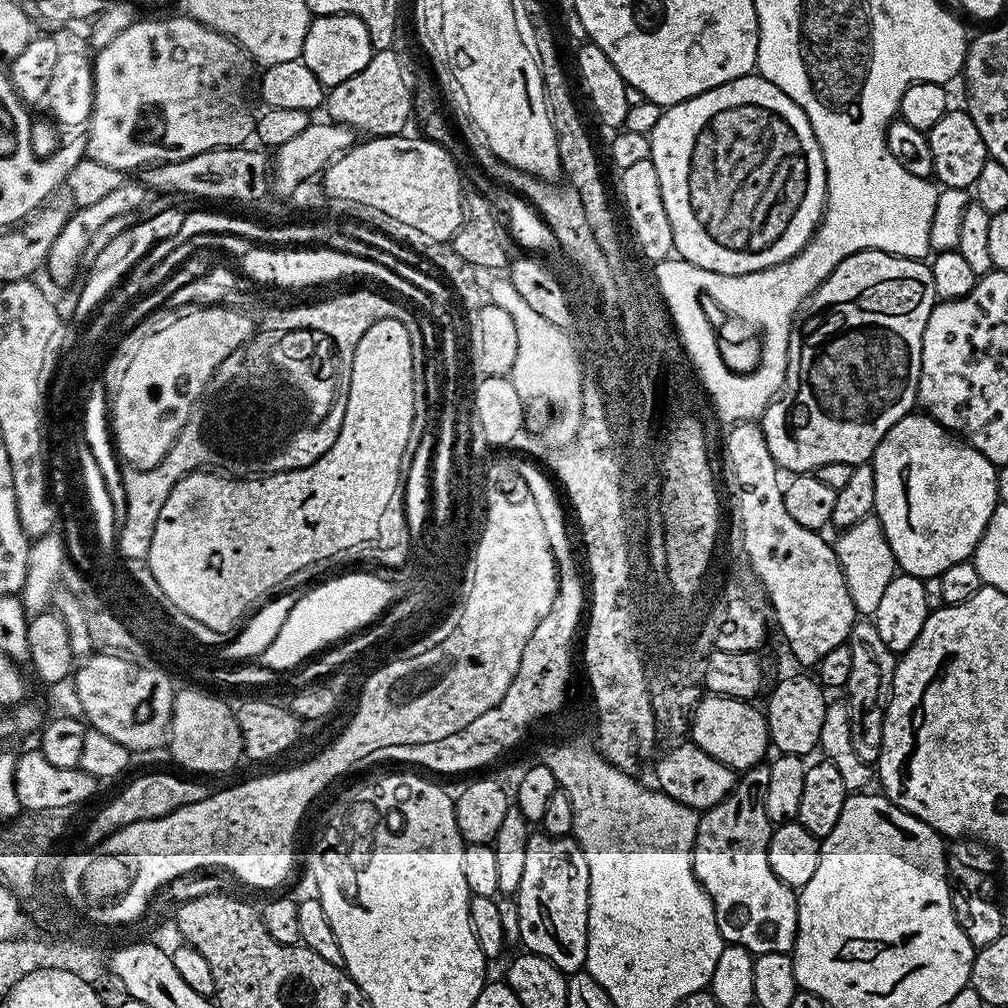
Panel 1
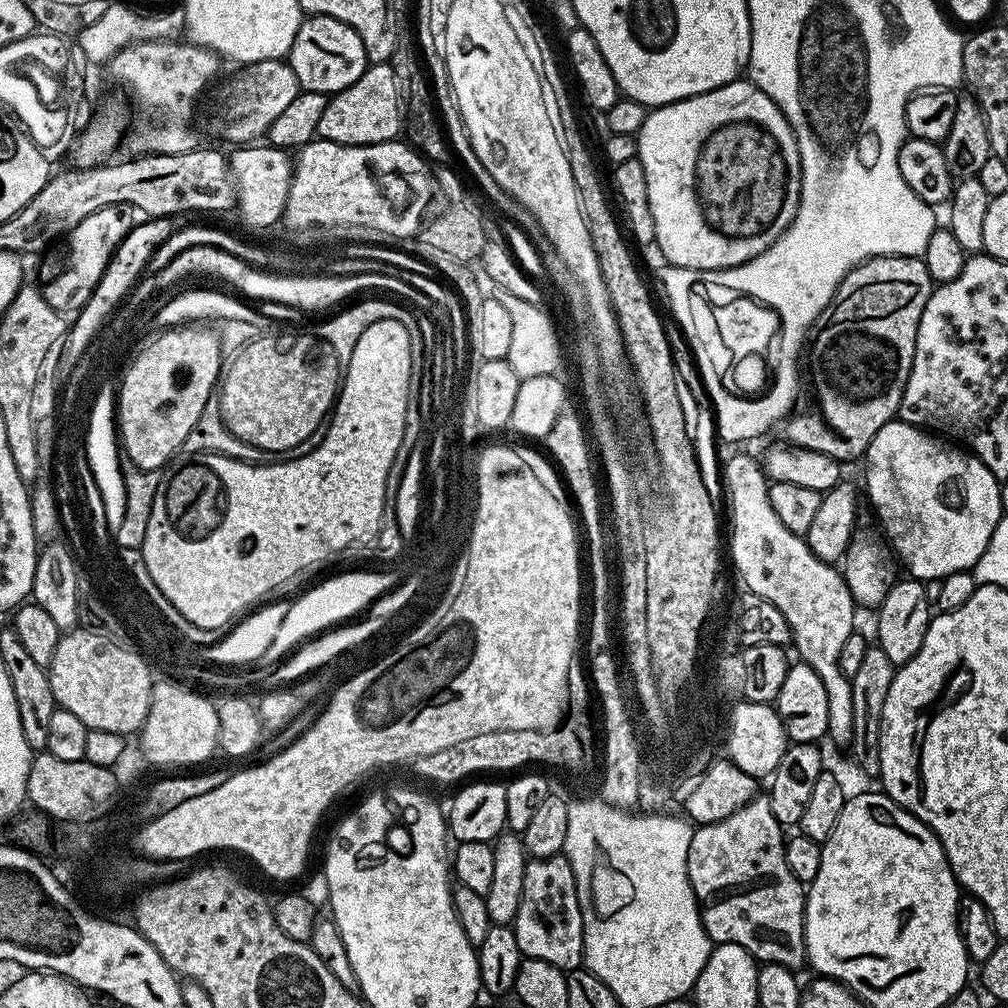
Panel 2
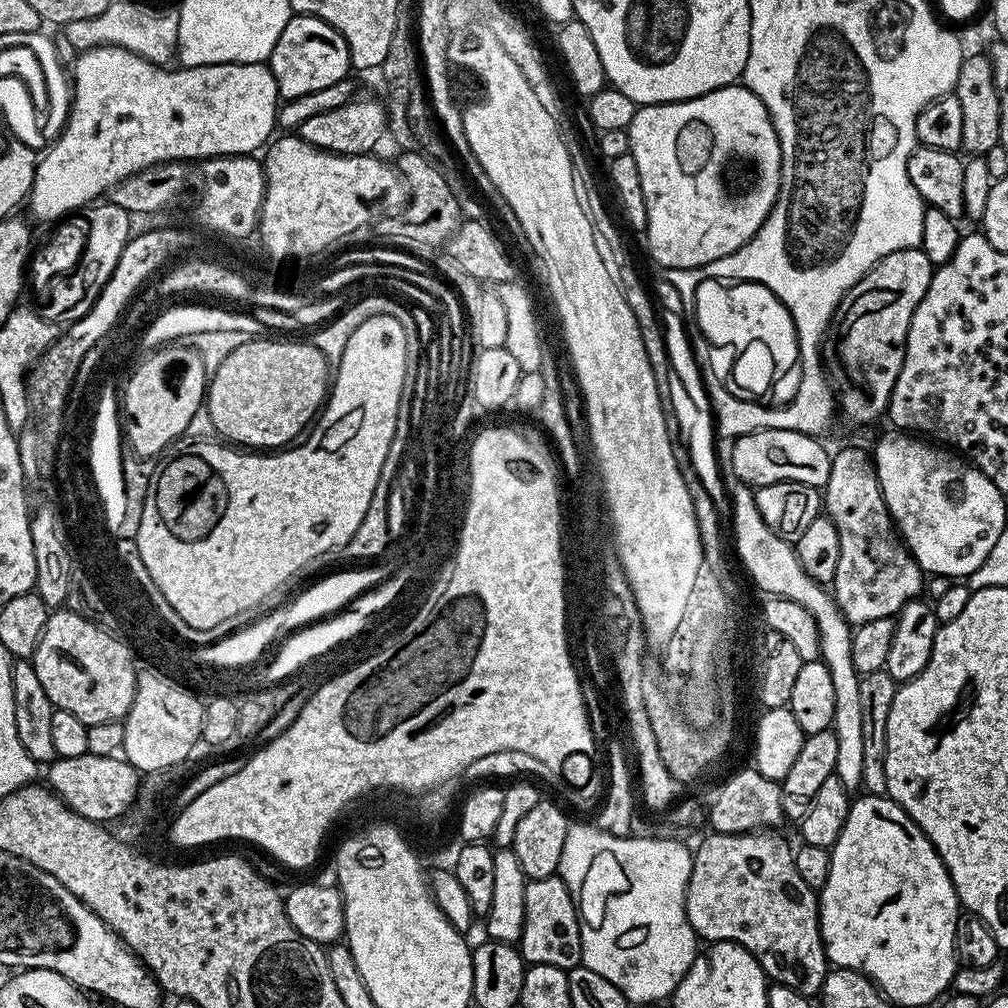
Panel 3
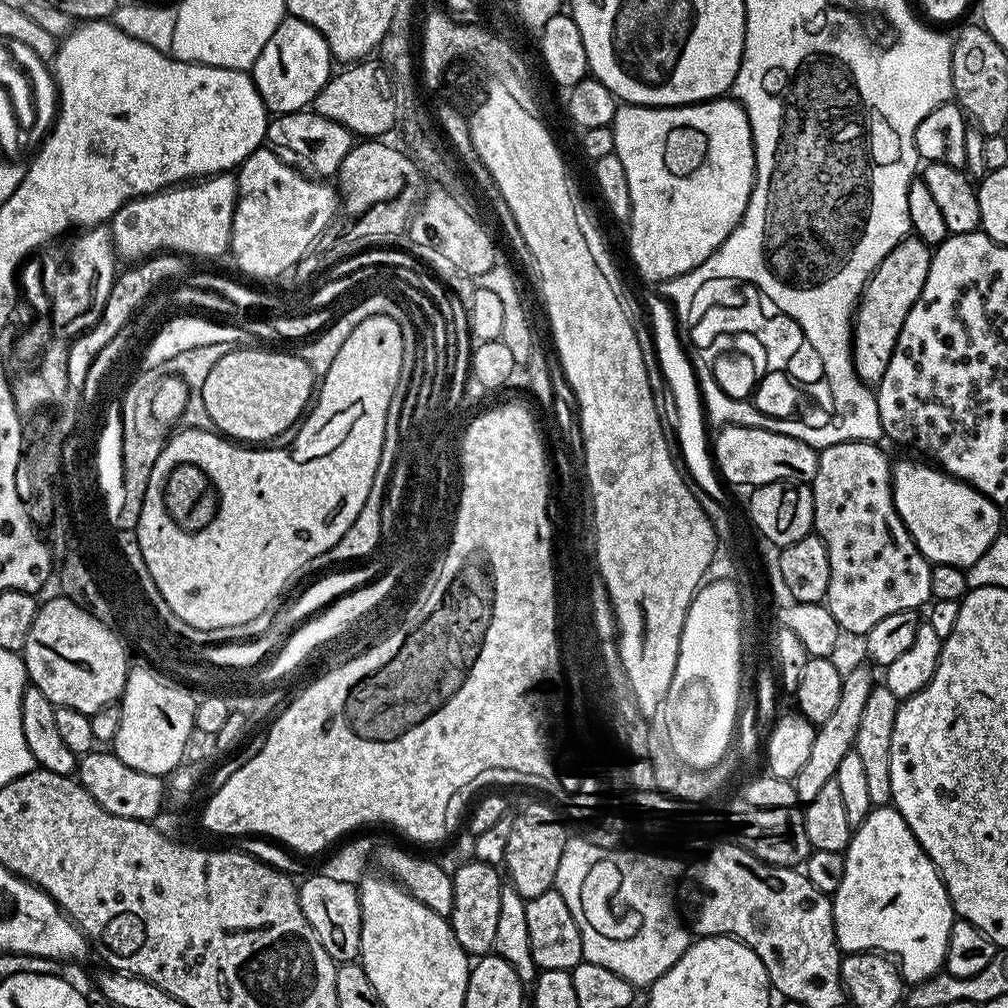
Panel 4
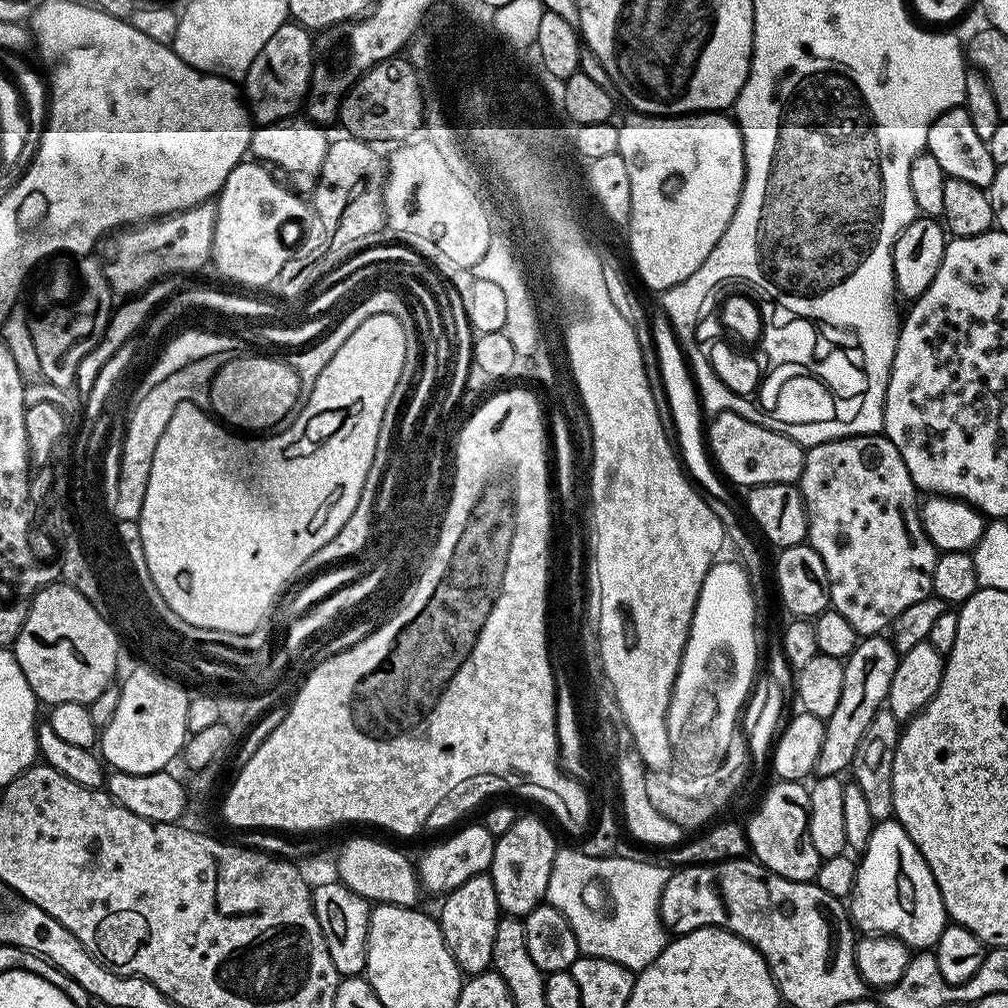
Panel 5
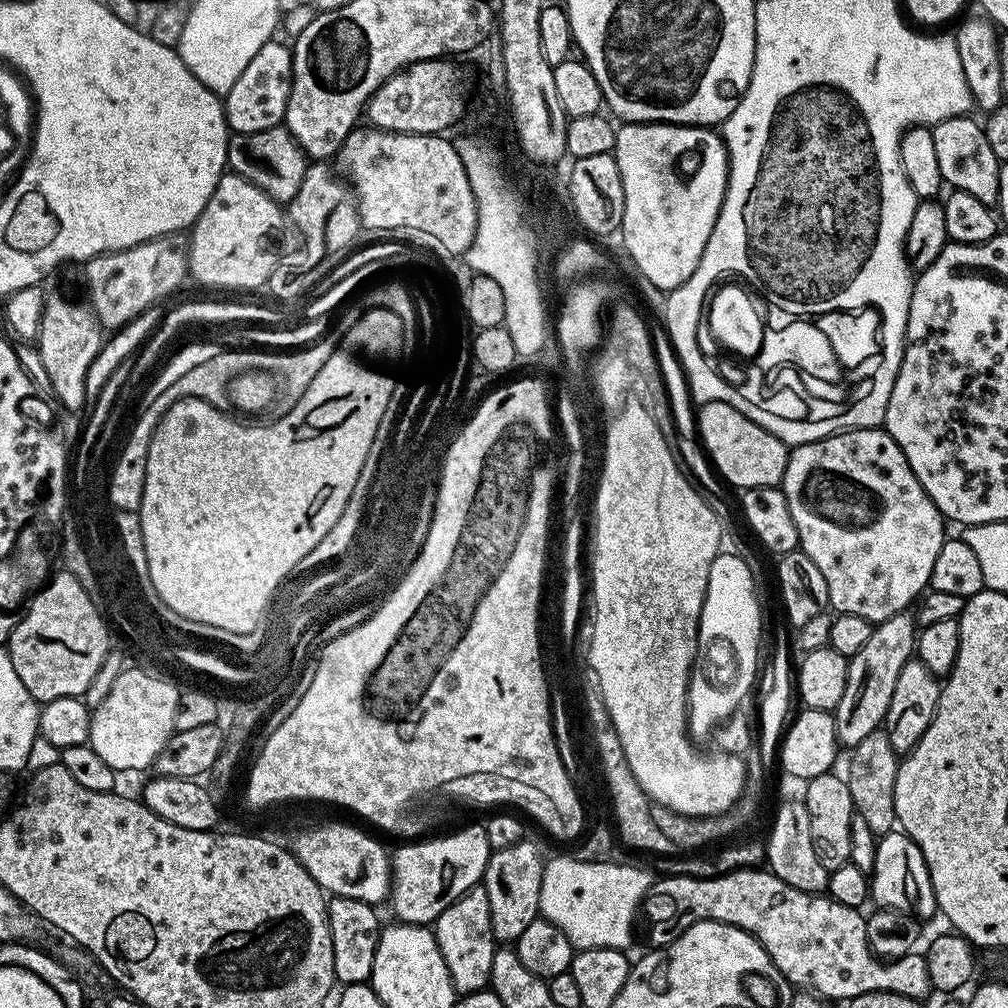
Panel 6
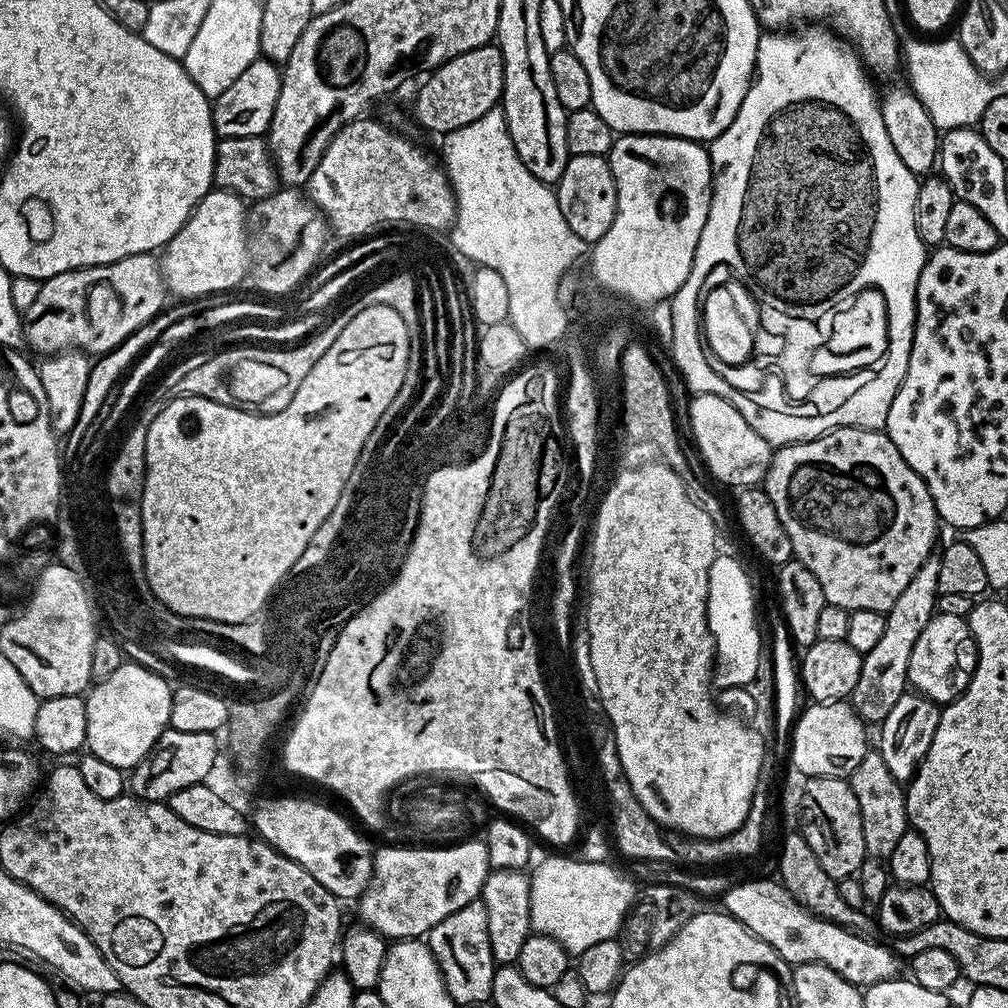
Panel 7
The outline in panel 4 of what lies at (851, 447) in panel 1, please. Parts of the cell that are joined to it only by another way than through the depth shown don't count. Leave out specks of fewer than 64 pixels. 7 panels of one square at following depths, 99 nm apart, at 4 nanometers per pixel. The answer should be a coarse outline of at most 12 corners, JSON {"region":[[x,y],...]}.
{"region":[[901,240],[854,314],[856,375],[879,385],[933,249]]}

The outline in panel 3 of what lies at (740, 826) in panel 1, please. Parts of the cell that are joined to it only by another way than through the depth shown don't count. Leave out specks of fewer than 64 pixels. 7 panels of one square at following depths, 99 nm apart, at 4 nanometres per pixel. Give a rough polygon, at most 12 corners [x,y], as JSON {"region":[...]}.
{"region":[[772,830],[694,848],[704,942],[809,998],[830,971],[818,896]]}

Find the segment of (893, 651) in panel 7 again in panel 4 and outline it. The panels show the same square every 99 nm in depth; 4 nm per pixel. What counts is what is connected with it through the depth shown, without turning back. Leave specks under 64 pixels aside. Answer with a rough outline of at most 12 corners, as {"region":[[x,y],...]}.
{"region":[[864,668],[844,676],[838,707],[816,728],[810,758],[790,781],[814,802],[855,749],[870,698]]}

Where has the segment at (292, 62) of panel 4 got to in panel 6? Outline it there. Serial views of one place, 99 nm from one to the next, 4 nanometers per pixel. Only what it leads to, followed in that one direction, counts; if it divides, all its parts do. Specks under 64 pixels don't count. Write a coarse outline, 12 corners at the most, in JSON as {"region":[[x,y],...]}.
{"region":[[269,40],[223,97],[233,133],[284,123],[292,50]]}

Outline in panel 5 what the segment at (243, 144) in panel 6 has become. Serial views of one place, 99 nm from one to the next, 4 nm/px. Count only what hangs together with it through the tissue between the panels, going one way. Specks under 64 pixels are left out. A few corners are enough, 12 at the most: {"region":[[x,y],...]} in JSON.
{"region":[[307,118],[253,127],[253,161],[297,193],[322,174],[329,129]]}

